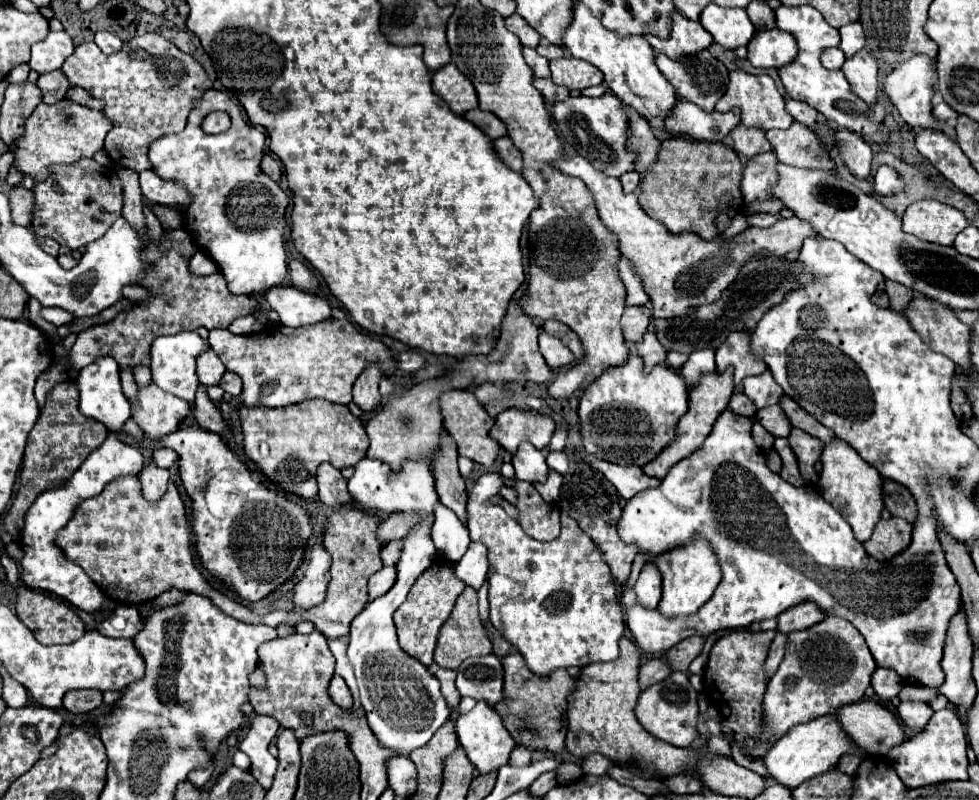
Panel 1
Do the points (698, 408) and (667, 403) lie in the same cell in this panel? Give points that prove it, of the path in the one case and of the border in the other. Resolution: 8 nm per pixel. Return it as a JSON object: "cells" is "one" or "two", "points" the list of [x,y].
{"cells":"two","points":[[641,467],[654,460],[674,439],[676,426],[688,409],[689,389]]}

